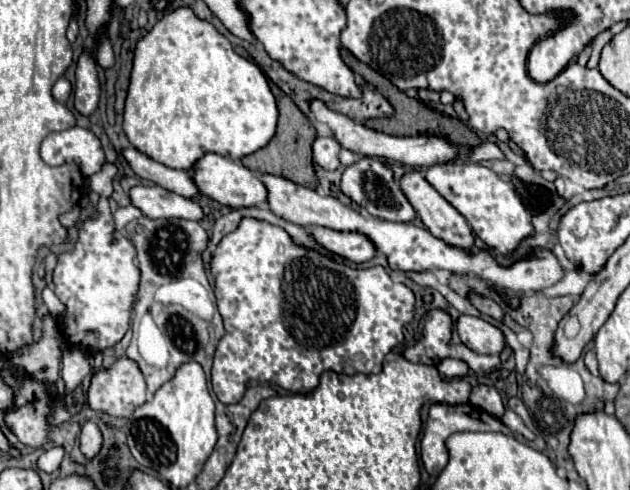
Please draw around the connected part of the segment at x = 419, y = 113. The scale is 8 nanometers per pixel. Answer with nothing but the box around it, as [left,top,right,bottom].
[341,49,479,147]

